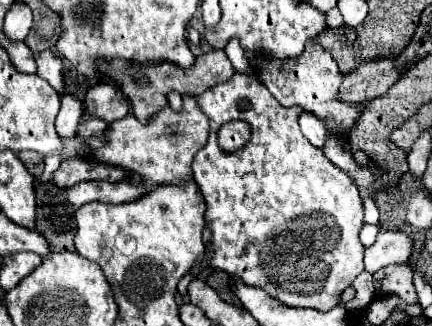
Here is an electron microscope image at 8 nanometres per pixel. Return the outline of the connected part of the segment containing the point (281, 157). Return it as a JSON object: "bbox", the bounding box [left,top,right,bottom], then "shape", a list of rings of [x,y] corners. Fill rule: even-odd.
{"bbox":[192,74,364,310],"shape":[[[234,74],[232,78],[228,78],[226,82],[222,84],[216,84],[214,88],[208,88],[206,92],[202,92],[200,96],[196,96],[196,104],[198,108],[208,116],[210,120],[210,134],[208,134],[208,144],[194,156],[194,164],[192,164],[192,172],[194,172],[194,180],[198,182],[200,190],[202,190],[202,196],[206,200],[206,216],[204,216],[204,222],[206,226],[210,228],[212,232],[212,238],[210,238],[210,244],[208,244],[208,262],[212,268],[216,270],[224,270],[226,274],[242,280],[244,284],[256,284],[256,288],[262,288],[266,294],[270,294],[272,298],[280,300],[282,304],[286,306],[302,306],[302,308],[316,308],[316,310],[330,310],[332,306],[338,304],[338,296],[342,294],[344,288],[352,286],[352,282],[356,280],[356,276],[364,270],[364,264],[362,264],[362,258],[364,258],[364,246],[358,238],[358,232],[362,228],[362,200],[360,200],[360,192],[356,188],[356,184],[348,178],[348,174],[340,168],[336,168],[322,152],[320,148],[312,146],[300,132],[298,128],[298,114],[302,112],[298,106],[292,106],[292,108],[286,108],[282,106],[270,92],[268,88],[264,88],[264,84],[260,84],[258,78],[254,76],[244,76],[244,74]],[[240,102],[248,102],[246,108],[240,108]],[[230,120],[246,120],[250,126],[252,126],[252,140],[240,150],[240,152],[234,152],[234,154],[224,154],[220,152],[218,144],[216,144],[216,132],[218,128],[224,124],[224,122],[230,122]]]}

